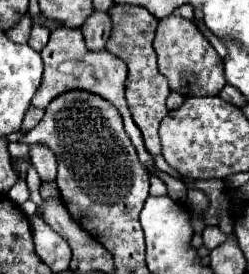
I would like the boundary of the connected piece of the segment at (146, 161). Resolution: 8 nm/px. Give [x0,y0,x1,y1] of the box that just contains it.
[31,27,187,202]

